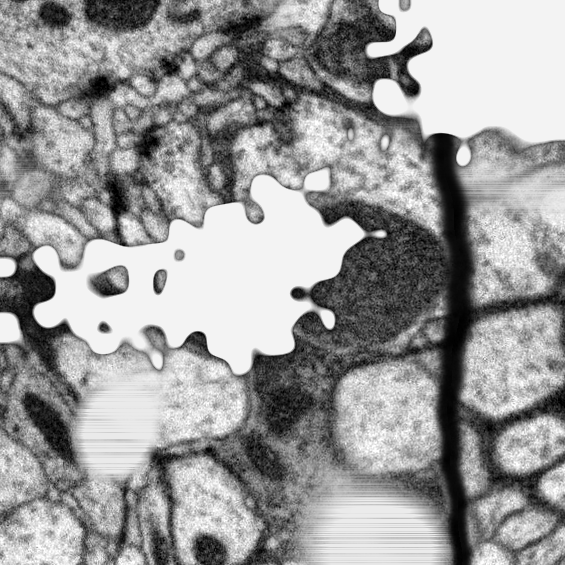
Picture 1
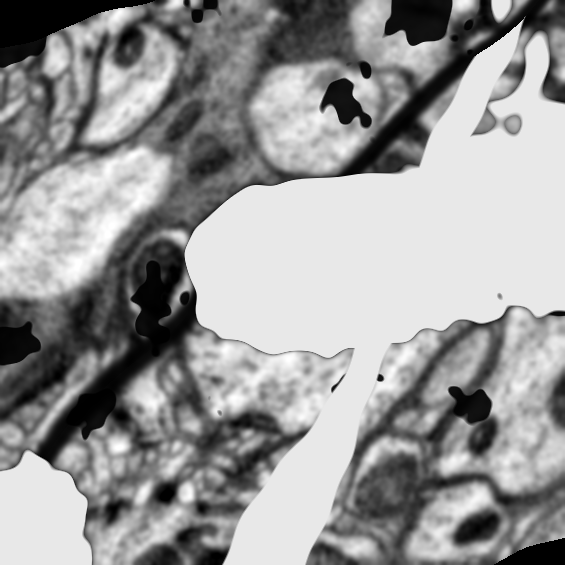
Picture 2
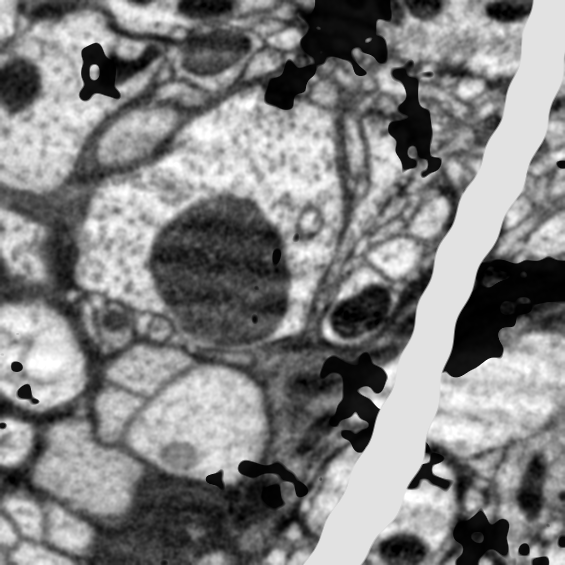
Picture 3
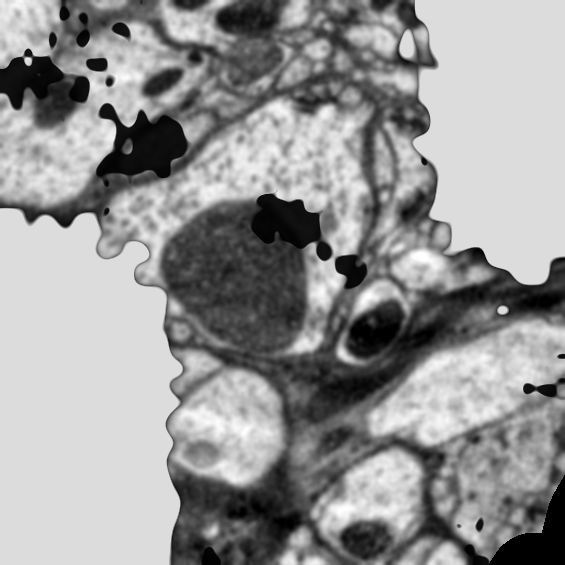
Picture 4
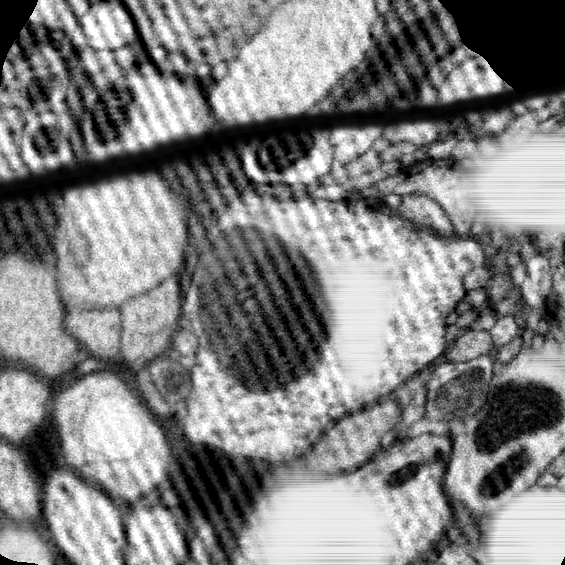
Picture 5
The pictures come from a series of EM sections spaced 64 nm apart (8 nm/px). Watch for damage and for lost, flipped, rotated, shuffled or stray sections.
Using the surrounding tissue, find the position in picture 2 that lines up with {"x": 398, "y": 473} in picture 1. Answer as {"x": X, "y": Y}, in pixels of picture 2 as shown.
{"x": 317, "y": 62}

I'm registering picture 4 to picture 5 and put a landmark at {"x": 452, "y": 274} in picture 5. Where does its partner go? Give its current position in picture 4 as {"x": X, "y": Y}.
{"x": 345, "y": 115}

